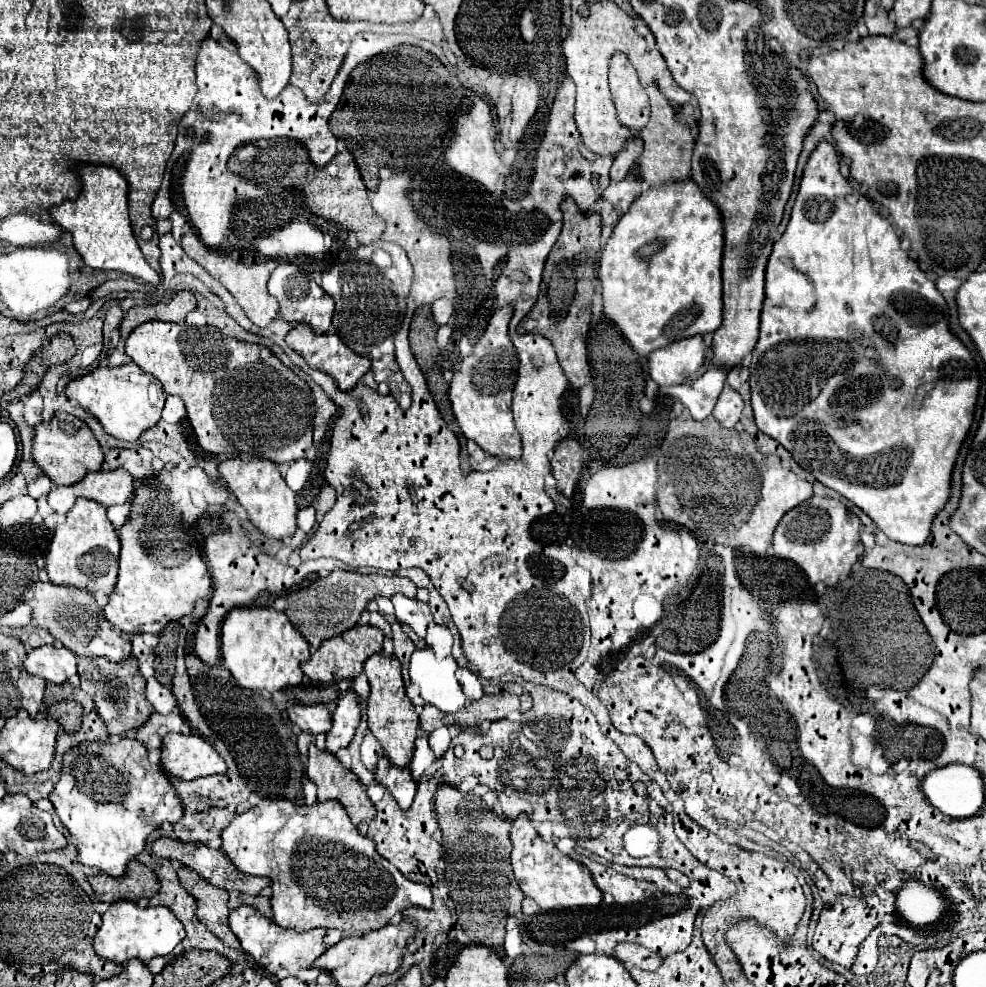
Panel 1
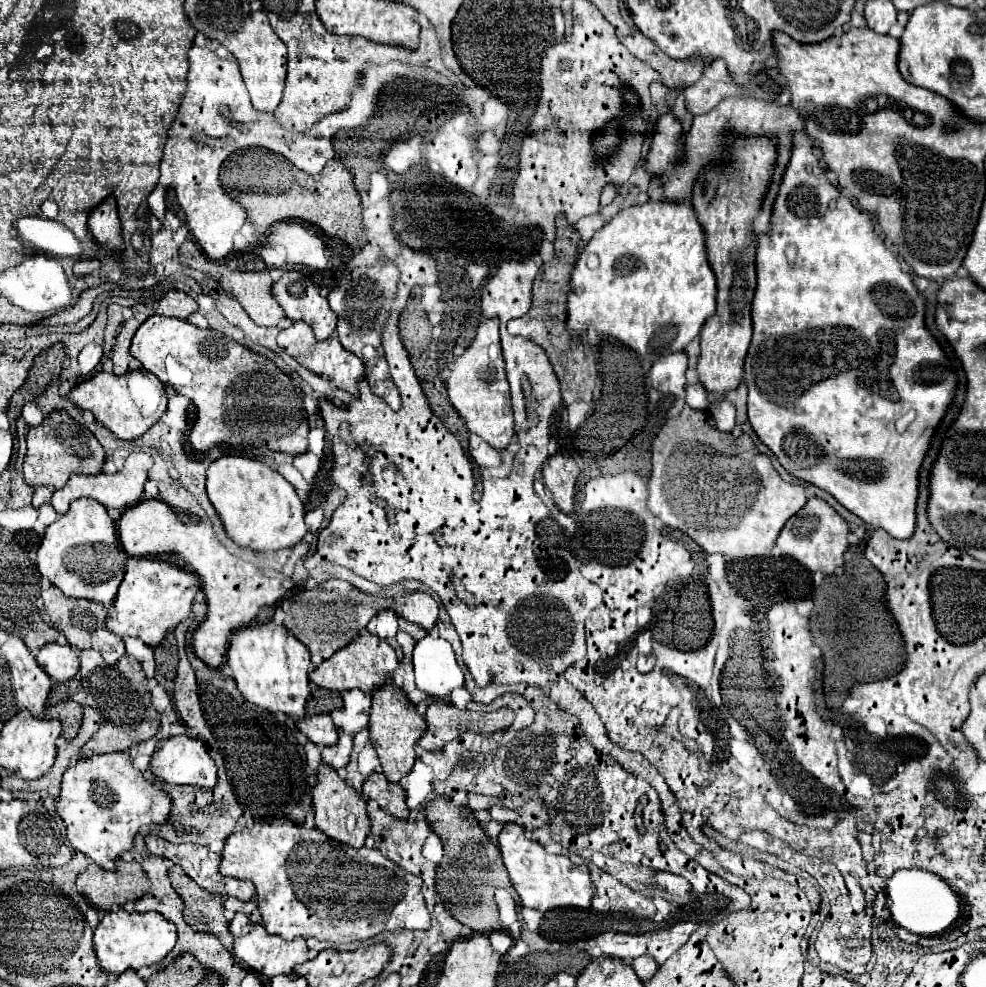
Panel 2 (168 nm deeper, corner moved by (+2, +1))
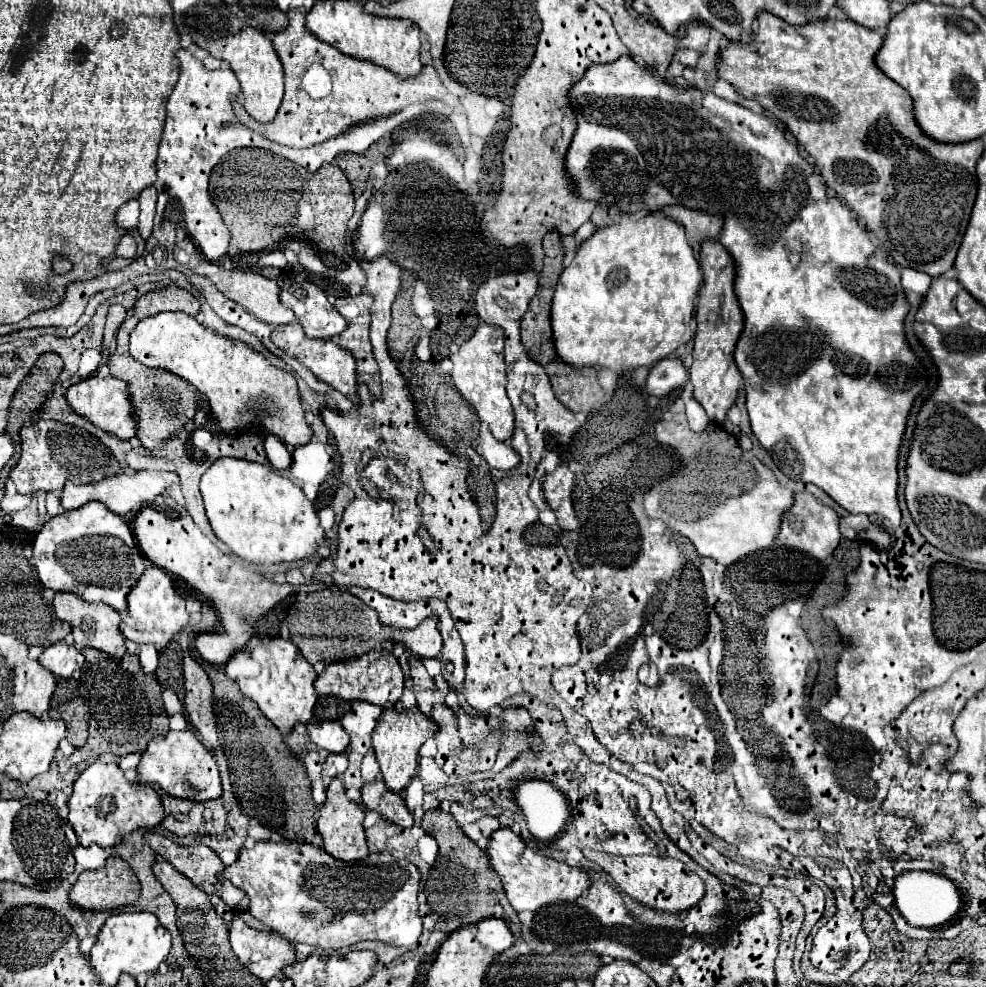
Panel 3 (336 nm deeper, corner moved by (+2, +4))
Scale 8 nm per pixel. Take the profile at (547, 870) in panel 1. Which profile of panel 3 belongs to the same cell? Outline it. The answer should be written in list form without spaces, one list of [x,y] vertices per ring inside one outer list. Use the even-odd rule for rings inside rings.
[[[500,827],[492,833],[490,845],[488,845],[488,857],[492,867],[502,879],[506,897],[510,905],[516,911],[532,911],[536,913],[548,903],[558,903],[558,901],[576,901],[588,887],[590,887],[590,877],[586,871],[578,867],[570,867],[564,861],[556,861],[550,857],[540,855],[538,851],[532,851],[522,837],[512,831],[510,827]]]

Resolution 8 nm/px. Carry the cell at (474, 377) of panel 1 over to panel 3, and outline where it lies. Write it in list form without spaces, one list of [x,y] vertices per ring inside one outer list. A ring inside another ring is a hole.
[[[478,325],[474,335],[460,345],[456,353],[450,355],[454,369],[452,369],[452,383],[460,391],[460,395],[476,405],[476,413],[480,421],[486,421],[492,435],[498,441],[508,441],[514,431],[514,411],[510,399],[506,395],[506,367],[504,367],[504,329],[498,325]]]

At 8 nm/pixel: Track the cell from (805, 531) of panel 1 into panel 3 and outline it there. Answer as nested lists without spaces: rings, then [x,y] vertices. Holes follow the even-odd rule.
[[[808,491],[796,493],[792,509],[782,515],[782,527],[780,527],[780,533],[776,537],[776,543],[778,543],[778,547],[810,553],[816,561],[824,561],[826,557],[830,557],[834,553],[834,549],[838,547],[838,541],[842,537],[838,531],[838,525],[840,525],[840,517],[832,507],[822,505]]]

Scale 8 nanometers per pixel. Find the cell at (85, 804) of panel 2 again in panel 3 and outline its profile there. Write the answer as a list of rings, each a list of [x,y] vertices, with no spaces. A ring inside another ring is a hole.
[[[94,761],[90,763],[74,781],[72,795],[68,797],[68,821],[72,823],[76,837],[82,847],[88,847],[90,843],[98,843],[100,847],[114,847],[122,841],[124,835],[132,833],[138,827],[156,827],[164,819],[164,807],[160,801],[160,795],[152,785],[144,783],[130,783],[118,763],[106,763],[106,761]]]

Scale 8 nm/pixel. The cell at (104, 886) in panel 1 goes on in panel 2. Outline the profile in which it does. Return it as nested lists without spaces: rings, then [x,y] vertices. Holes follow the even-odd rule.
[[[116,860],[114,870],[102,870],[96,864],[90,864],[76,880],[76,890],[98,910],[112,910],[116,906],[124,906],[126,902],[136,902],[148,892],[148,878],[142,872],[140,864],[136,860]]]

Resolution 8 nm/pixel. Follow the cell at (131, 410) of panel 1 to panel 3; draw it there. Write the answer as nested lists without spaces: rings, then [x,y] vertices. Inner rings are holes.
[[[90,377],[90,379],[84,379],[72,387],[68,387],[66,391],[66,399],[68,403],[72,405],[72,409],[86,417],[88,421],[92,421],[96,427],[100,427],[102,431],[108,431],[120,439],[132,439],[136,437],[136,431],[138,431],[138,425],[136,425],[136,417],[132,415],[134,413],[134,405],[132,405],[132,397],[130,397],[130,391],[128,391],[128,383],[122,381],[122,379],[116,379],[116,377]]]

